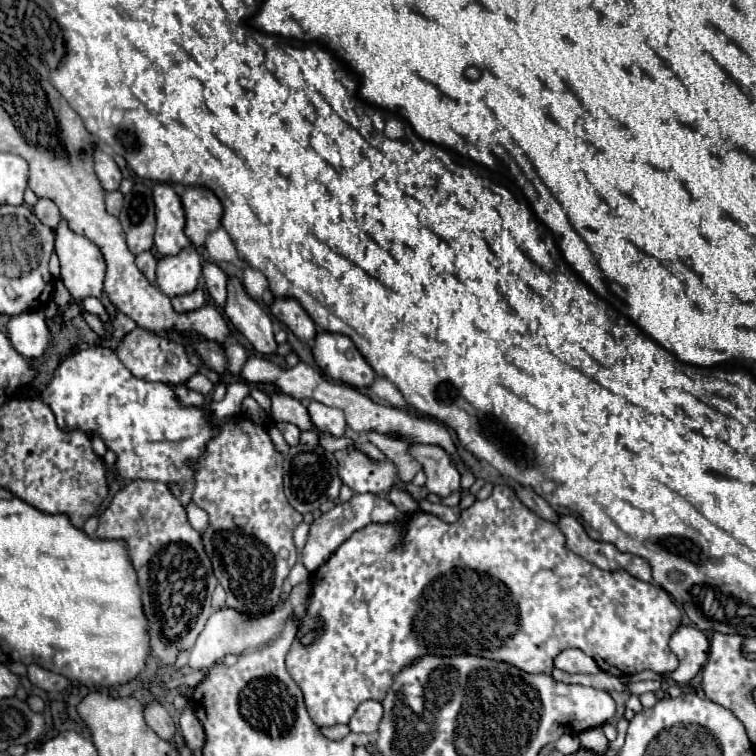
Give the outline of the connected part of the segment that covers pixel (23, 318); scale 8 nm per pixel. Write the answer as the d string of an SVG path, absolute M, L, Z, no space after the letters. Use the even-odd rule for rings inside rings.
M29 311L11 317L7 333L13 347L27 359L41 359L51 345L47 321L41 311Z

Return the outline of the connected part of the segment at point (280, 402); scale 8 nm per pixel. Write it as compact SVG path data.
M271 393L271 419L275 421L289 421L297 425L301 431L315 429L309 411L297 401L295 397L285 397L285 393Z

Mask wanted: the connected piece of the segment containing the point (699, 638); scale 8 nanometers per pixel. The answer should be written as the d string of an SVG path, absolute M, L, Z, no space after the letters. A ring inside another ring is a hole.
M679 625L679 629L669 641L669 647L679 657L679 667L667 677L677 683L687 683L707 661L709 639L703 631L693 625Z

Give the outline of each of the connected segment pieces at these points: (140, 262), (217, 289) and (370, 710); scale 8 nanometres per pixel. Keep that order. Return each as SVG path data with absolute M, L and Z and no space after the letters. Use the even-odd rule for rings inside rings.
M139 253L137 255L137 267L141 269L141 273L149 279L149 281L155 281L155 265L157 265L157 259L153 257L153 253Z
M203 263L203 281L205 281L205 287L209 291L209 297L217 303L217 307L223 307L225 305L225 299L227 299L227 275L223 273L221 267L217 267L215 263Z
M365 701L357 709L357 719L349 721L351 731L355 733L377 733L379 721L383 717L383 705L379 701Z

